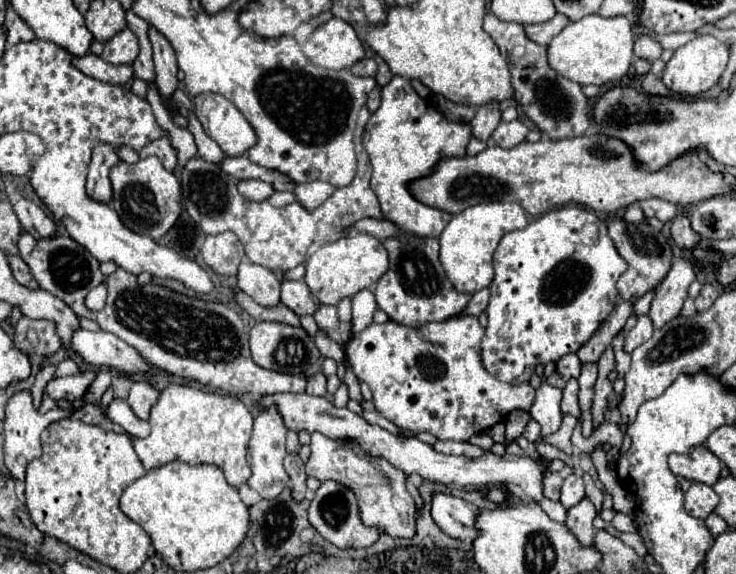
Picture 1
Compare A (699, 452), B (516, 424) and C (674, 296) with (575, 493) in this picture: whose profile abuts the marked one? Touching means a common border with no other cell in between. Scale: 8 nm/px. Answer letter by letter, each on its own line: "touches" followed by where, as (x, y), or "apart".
A: apart
B: apart
C: apart

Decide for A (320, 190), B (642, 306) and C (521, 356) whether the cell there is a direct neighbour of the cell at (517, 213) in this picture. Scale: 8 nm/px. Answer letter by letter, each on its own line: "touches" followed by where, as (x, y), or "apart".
A: apart
B: apart
C: touches (496, 249)

